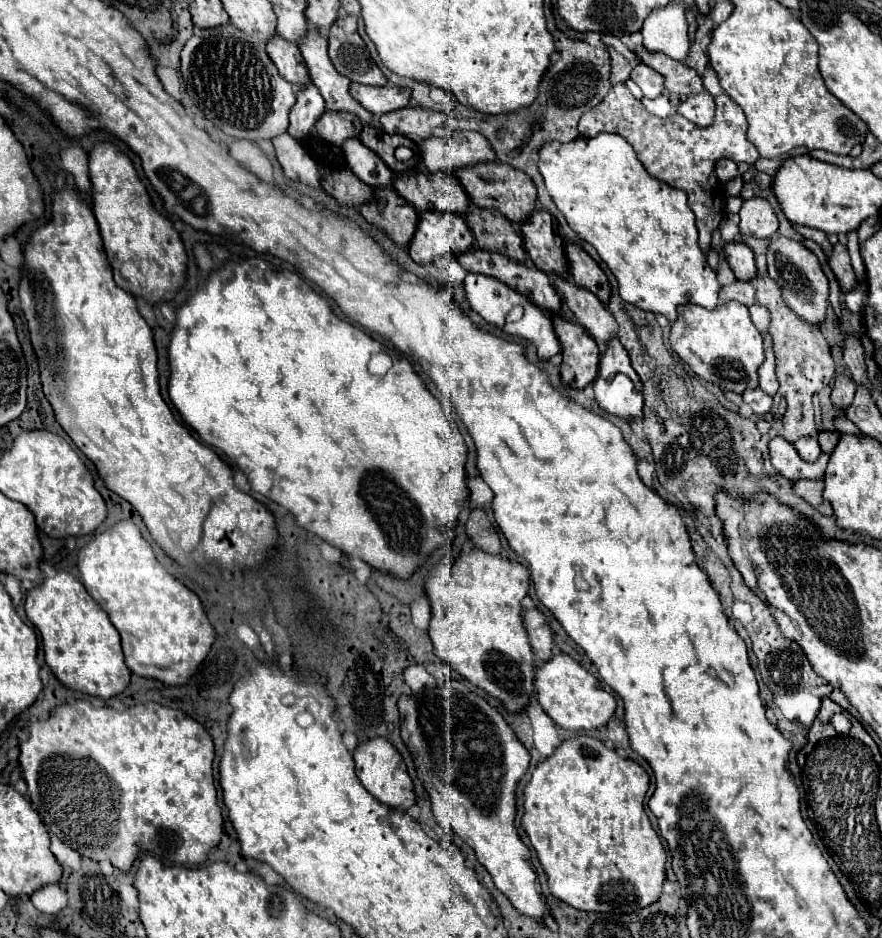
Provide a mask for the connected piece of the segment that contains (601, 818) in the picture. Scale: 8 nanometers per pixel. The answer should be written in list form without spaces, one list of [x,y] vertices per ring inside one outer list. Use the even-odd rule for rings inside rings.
[[[590,735],[562,741],[550,757],[536,765],[532,779],[524,787],[522,827],[548,875],[548,887],[556,899],[582,911],[630,913],[660,897],[666,851],[642,807],[648,785],[650,777],[636,761],[620,757]]]

